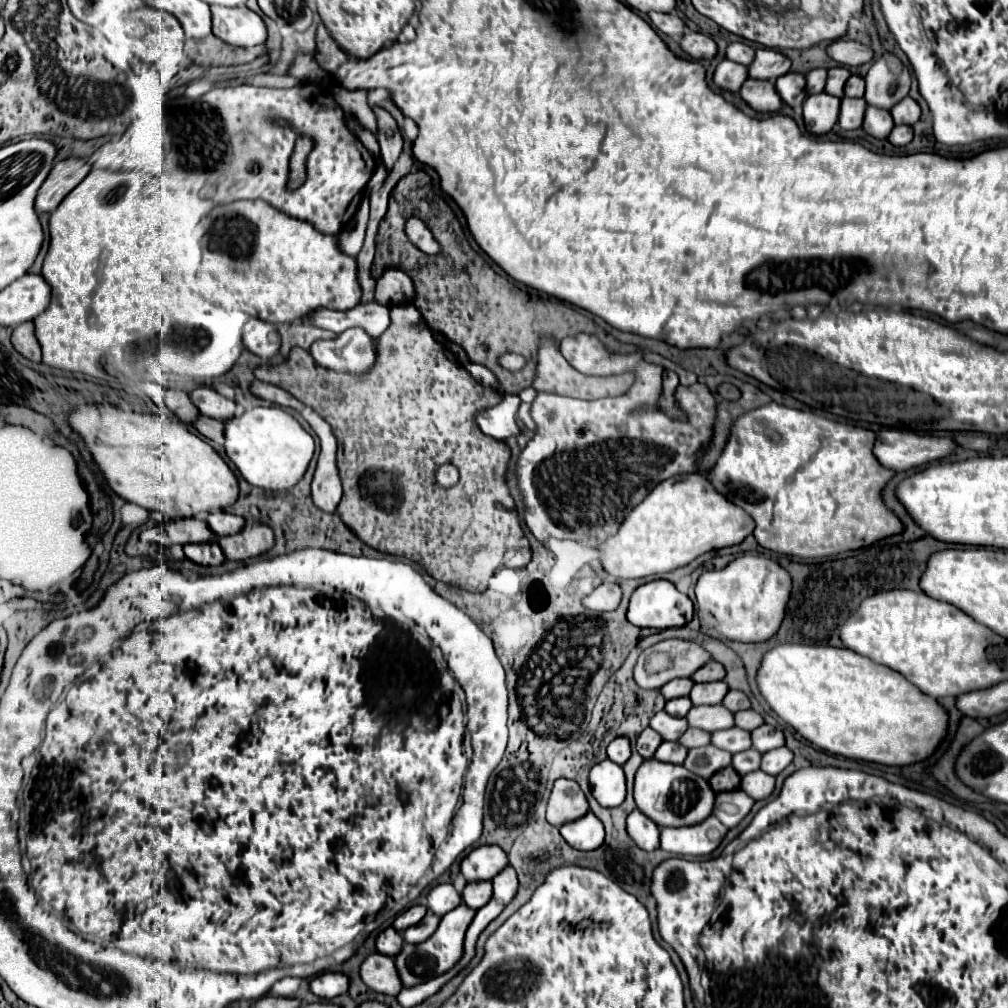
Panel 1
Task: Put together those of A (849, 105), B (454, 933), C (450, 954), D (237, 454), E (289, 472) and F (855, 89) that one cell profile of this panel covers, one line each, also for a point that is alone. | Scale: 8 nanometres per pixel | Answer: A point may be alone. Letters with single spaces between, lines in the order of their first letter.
A
B C
D E
F

